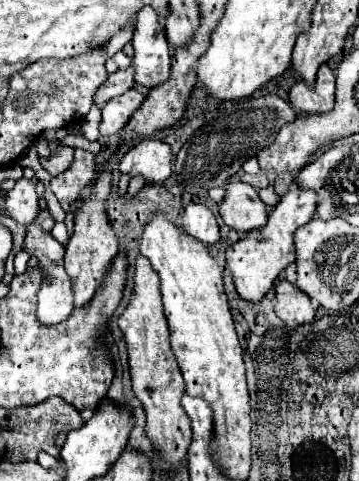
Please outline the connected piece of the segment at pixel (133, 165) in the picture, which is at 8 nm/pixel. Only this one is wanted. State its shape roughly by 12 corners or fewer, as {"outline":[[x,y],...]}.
{"outline":[[145,139],[119,161],[119,173],[153,185],[171,175],[171,147]]}

